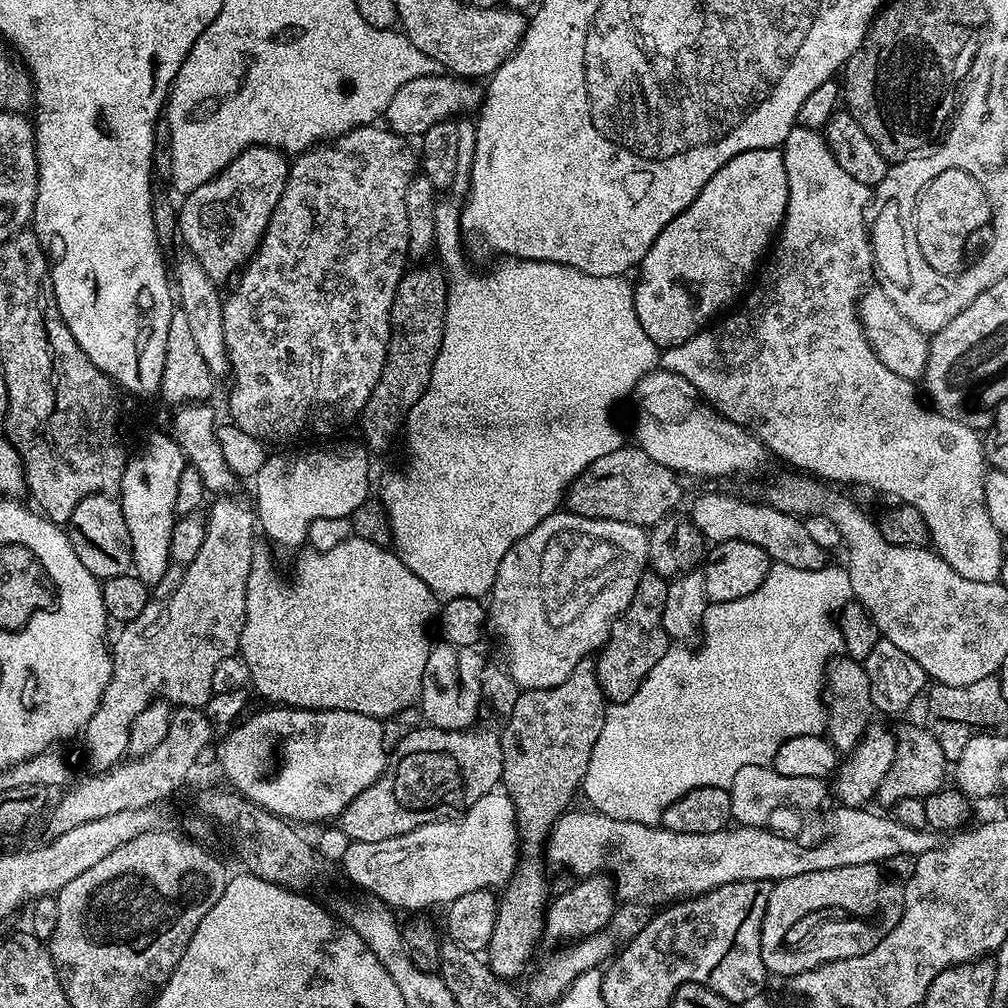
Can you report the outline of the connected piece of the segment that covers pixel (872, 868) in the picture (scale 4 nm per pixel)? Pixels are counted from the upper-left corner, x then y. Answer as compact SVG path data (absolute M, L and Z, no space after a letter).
M863 863L828 871L811 871L809 874L777 881L772 887L763 916L760 935L762 958L773 952L775 947L782 946L787 941L786 936L800 920L828 908L840 908L844 910L843 913L856 918L870 918L878 912L878 922L882 928L892 929L904 913L904 887L900 882L884 880L881 870L877 864Z

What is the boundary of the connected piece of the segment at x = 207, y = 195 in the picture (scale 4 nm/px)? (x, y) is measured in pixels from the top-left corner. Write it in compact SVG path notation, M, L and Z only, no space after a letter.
M254 144L238 153L213 180L198 186L198 190L183 197L184 205L178 208L178 236L187 251L206 270L213 282L231 281L256 254L264 231L278 206L288 184L290 160L278 148L267 148L265 144Z

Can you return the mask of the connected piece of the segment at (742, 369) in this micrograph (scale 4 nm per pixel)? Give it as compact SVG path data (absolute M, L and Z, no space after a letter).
M803 126L792 128L790 134L784 139L782 151L786 166L786 182L788 183L788 209L784 215L778 239L775 241L774 251L771 253L771 256L773 255L772 261L769 262L768 269L764 273L762 273L763 271L759 273L759 276L761 275L760 285L756 289L753 287L743 297L739 307L728 314L733 314L733 316L725 315L719 322L705 327L704 331L697 332L686 342L663 349L660 354L659 367L666 372L676 372L686 382L690 382L690 386L694 386L701 397L707 400L716 411L721 412L725 418L736 424L743 424L752 435L764 443L765 449L771 455L773 452L774 455L781 456L786 463L796 467L793 469L803 470L824 482L837 480L840 484L865 484L866 487L873 488L876 492L889 492L890 495L897 496L895 498L897 501L914 506L914 510L918 510L918 514L922 514L922 518L926 518L931 547L936 555L943 558L955 572L962 574L962 578L970 578L971 580L999 581L1002 562L1006 559L1006 552L1004 552L1006 540L994 528L994 523L990 520L990 515L987 514L986 495L983 490L986 457L981 433L962 422L946 418L935 408L926 406L923 399L920 401L916 397L917 385L913 381L902 378L898 374L894 374L894 370L882 366L882 358L878 358L878 354L874 354L874 350L864 333L864 327L860 325L858 305L861 296L866 291L866 285L869 283L867 280L871 281L874 276L870 224L866 216L864 220L864 211L868 208L868 200L870 204L869 185L854 182L854 178L850 178L850 174L846 174L846 170L842 170L842 166L838 166L827 140L817 129L815 132L814 129L803 128Z

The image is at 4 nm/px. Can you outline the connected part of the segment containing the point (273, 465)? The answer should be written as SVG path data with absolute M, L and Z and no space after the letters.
M363 443L340 444L337 448L316 448L313 452L284 452L281 456L269 455L268 460L258 470L254 477L256 484L256 504L254 500L254 515L258 521L258 528L264 532L280 548L305 547L310 530L310 522L320 518L351 517L358 506L362 506L370 499L368 492L368 459L370 453Z

